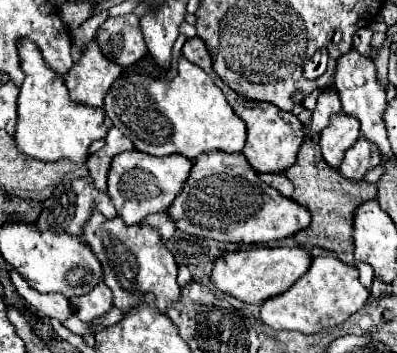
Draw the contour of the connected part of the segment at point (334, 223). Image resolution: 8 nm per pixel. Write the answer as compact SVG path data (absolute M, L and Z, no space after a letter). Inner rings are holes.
M311 131L303 139L295 165L291 165L285 171L285 175L295 185L291 199L311 211L311 225L295 235L297 243L303 247L307 247L311 243L311 245L329 249L329 251L337 253L339 259L345 259L347 263L351 263L353 261L353 237L351 237L353 231L351 229L353 229L355 207L365 203L367 199L375 199L375 193L371 193L371 195L367 191L363 191L363 195L355 193L355 187L367 187L367 185L363 185L365 181L351 181L351 179L343 177L337 169L331 169L327 165L327 161L323 161L323 155L319 149L319 135L311 133Z

